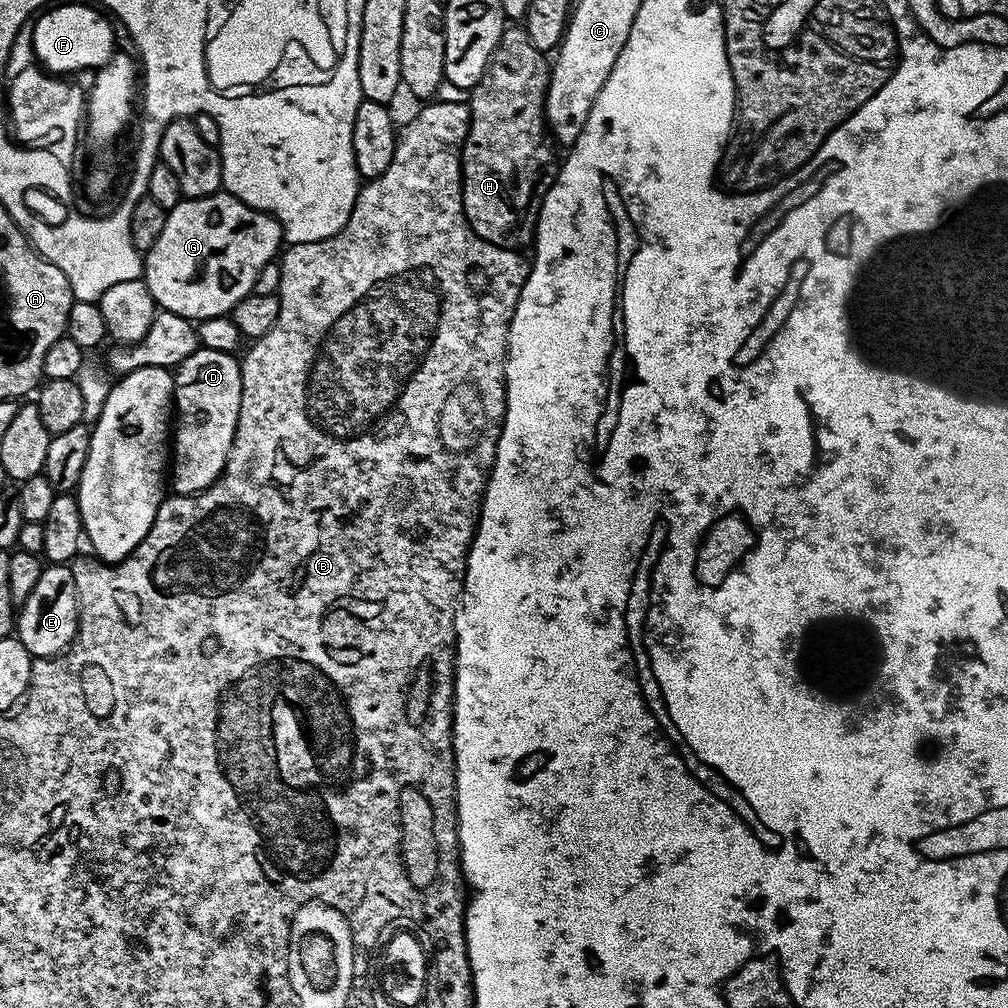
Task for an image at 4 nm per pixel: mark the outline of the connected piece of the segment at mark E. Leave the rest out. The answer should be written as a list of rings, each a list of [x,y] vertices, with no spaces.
[[[49,563],[34,585],[34,590],[30,592],[30,598],[19,607],[14,632],[33,658],[58,656],[76,637],[77,619],[76,587],[72,569],[67,563]]]

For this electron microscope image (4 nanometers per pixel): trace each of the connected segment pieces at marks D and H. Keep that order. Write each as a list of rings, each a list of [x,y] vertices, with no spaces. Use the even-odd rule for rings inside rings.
[[[199,347],[175,369],[174,439],[170,444],[170,488],[175,495],[205,492],[219,480],[234,442],[241,402],[240,360],[233,353]]]
[[[505,27],[502,38],[490,58],[488,69],[484,71],[475,88],[471,89],[472,100],[467,101],[468,109],[472,113],[468,137],[460,155],[464,213],[475,235],[481,236],[487,244],[507,250],[524,250],[527,244],[529,247],[533,243],[540,207],[550,186],[556,181],[557,149],[550,143],[544,118],[544,99],[548,93],[550,75],[548,59],[545,53],[536,49],[534,42],[530,42],[527,27]]]

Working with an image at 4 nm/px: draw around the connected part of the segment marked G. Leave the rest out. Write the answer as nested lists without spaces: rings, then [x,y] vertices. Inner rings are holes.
[[[221,190],[212,196],[193,200],[185,198],[178,206],[168,209],[166,226],[162,226],[158,242],[154,242],[143,257],[142,279],[163,311],[184,316],[193,322],[227,316],[235,304],[250,295],[258,274],[262,274],[262,266],[277,259],[283,240],[284,231],[275,216],[246,206],[246,202],[231,196],[229,192]]]

